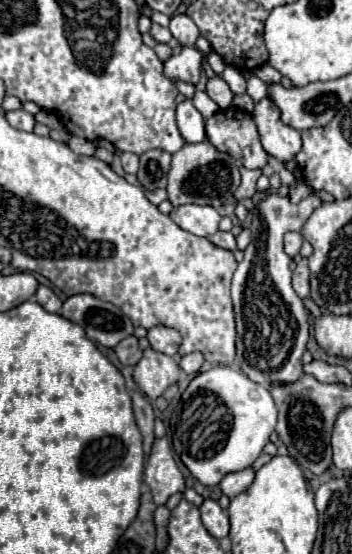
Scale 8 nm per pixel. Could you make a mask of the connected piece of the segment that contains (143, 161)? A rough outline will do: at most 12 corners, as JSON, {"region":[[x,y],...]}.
{"region":[[162,149],[140,155],[138,181],[146,189],[166,187],[172,155]]}

